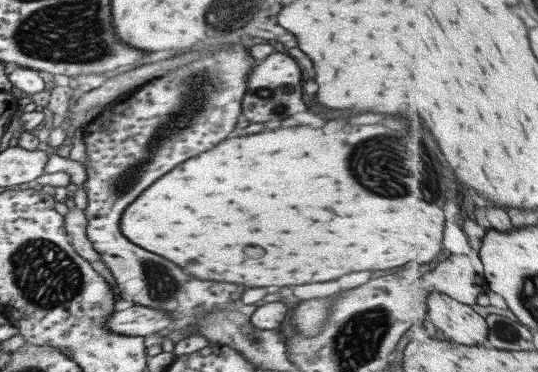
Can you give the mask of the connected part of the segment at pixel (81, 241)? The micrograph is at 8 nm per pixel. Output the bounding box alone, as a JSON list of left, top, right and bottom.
[64,207,102,262]

